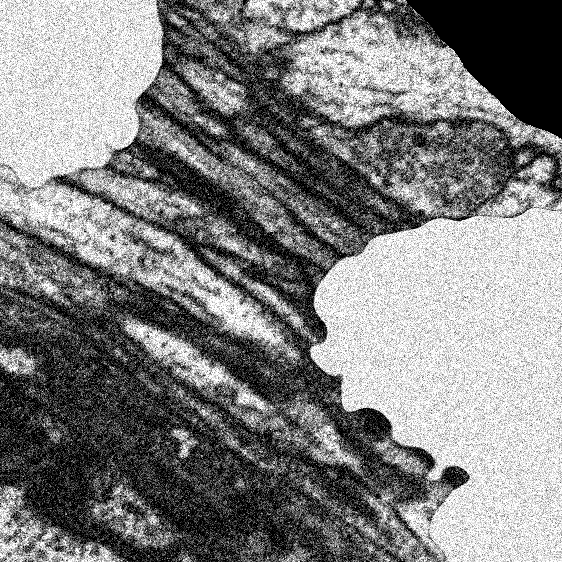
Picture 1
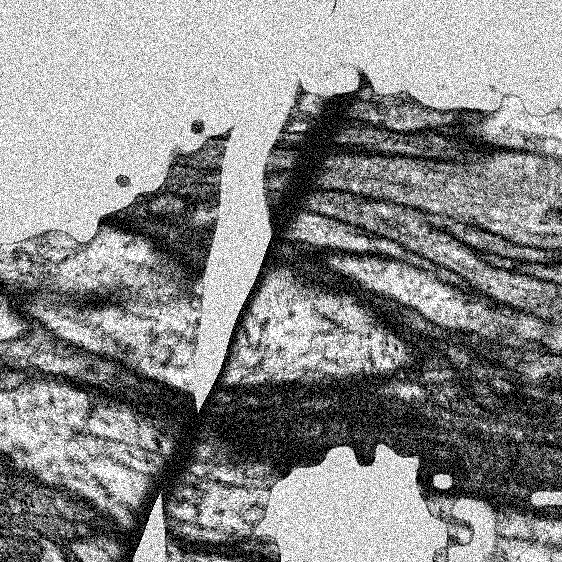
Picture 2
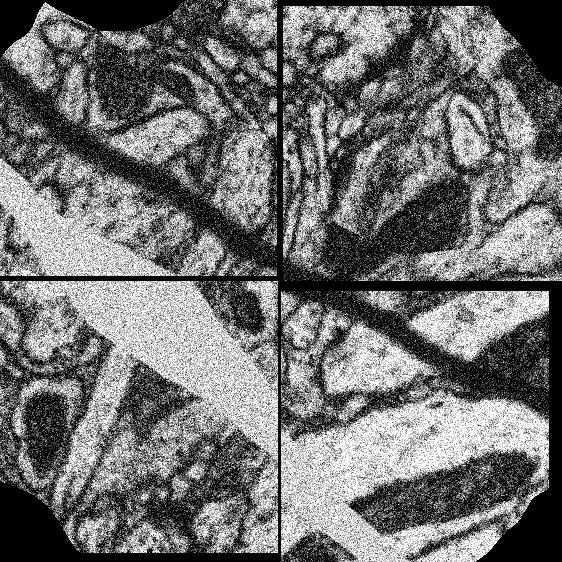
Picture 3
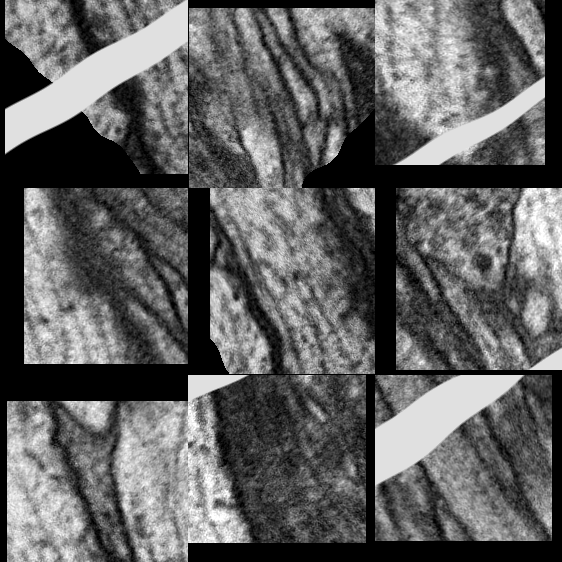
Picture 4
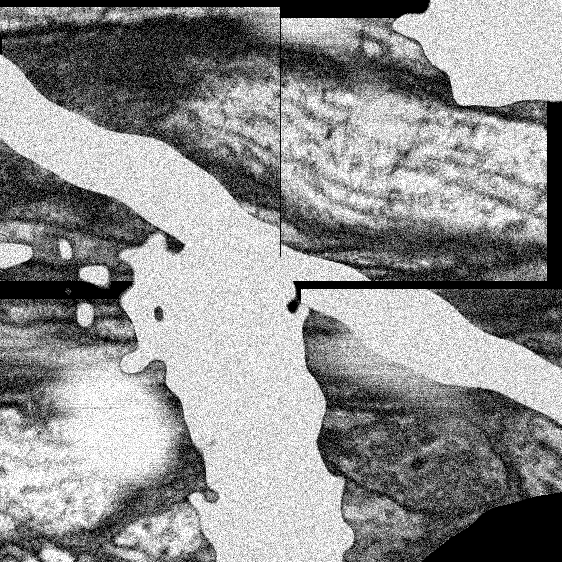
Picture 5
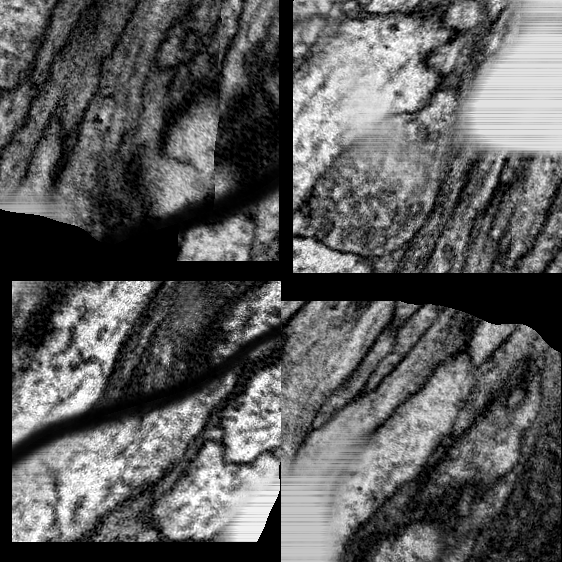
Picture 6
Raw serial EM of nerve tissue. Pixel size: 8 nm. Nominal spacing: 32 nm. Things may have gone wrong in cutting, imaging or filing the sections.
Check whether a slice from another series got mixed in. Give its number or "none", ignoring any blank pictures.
3

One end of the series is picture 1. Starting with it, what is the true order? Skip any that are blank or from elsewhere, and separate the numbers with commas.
1, 6, 2, 4, 5

